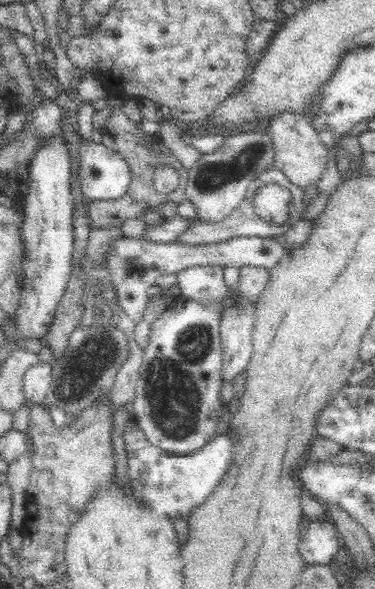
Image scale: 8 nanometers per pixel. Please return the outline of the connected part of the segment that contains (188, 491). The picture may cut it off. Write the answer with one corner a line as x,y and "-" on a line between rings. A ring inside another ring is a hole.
136,422
125,425
123,438
130,466
129,481
135,495
154,505
158,512
172,517
172,521
178,517
187,519
192,508
208,499
232,457
232,446
225,435
214,436
203,449
190,456
170,456
149,445

